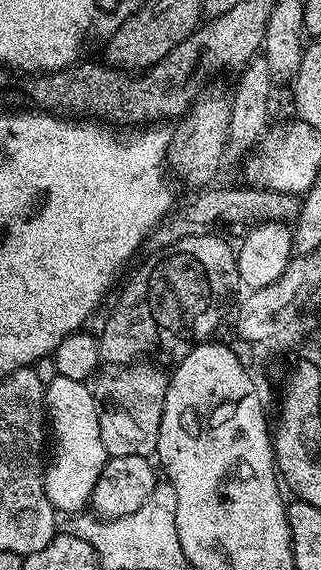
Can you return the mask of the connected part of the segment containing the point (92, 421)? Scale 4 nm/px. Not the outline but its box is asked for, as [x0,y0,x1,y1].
[43,375,108,513]

